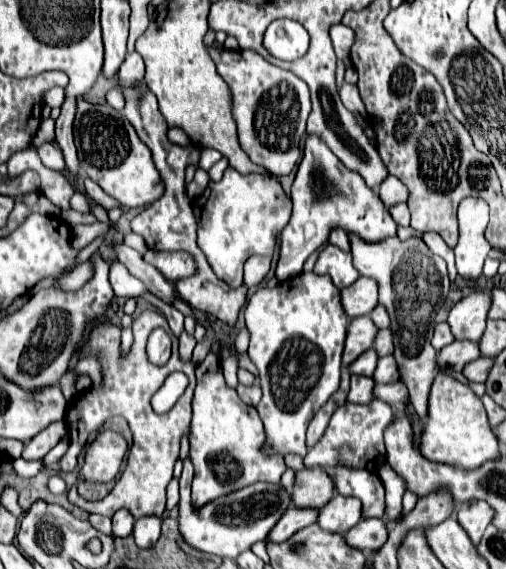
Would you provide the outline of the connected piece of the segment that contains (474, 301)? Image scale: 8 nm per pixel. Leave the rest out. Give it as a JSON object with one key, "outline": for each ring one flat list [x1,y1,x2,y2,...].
{"outline":[[484,290,472,292,462,298,448,316,448,326,454,340,470,340,478,342,486,330,486,316,490,308,490,296]]}

